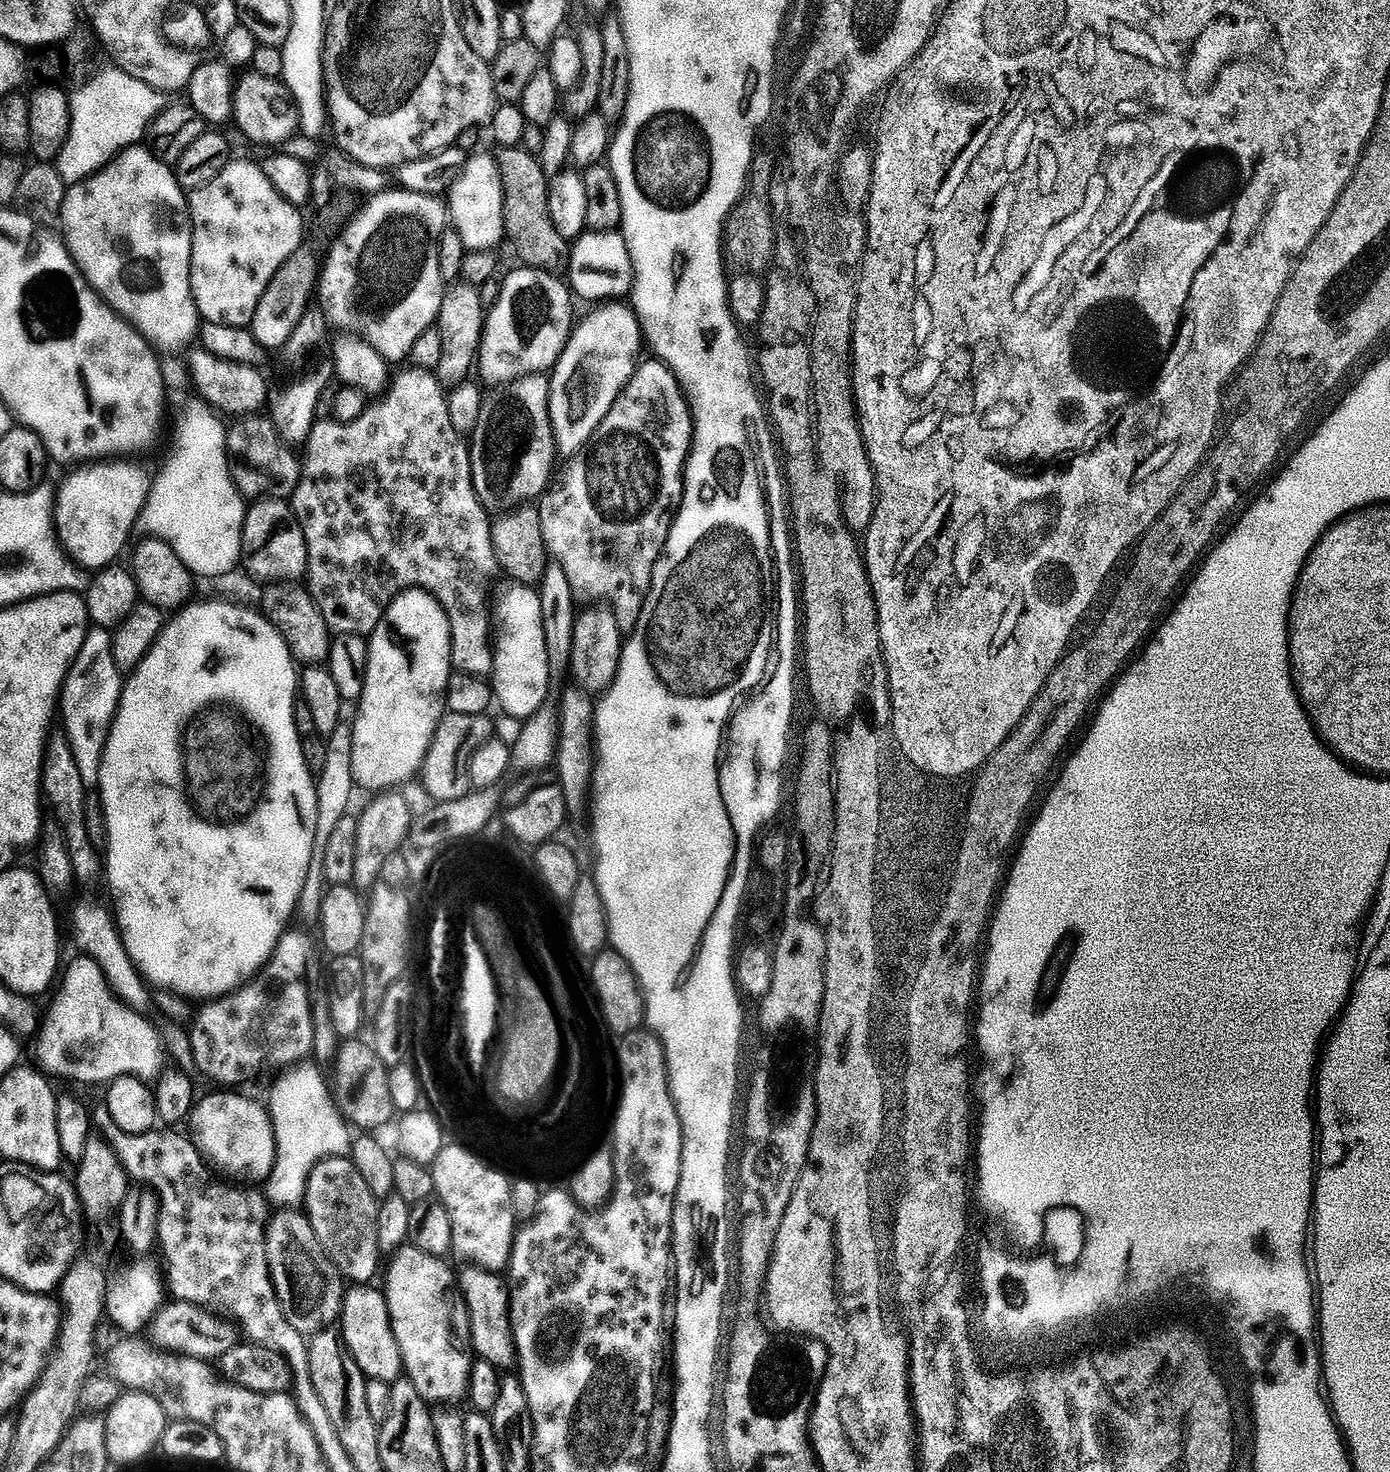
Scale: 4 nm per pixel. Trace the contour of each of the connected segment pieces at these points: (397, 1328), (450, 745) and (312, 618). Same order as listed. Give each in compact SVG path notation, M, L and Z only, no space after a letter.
M417 1246L408 1247L401 1247L392 1256L392 1265L388 1268L388 1313L392 1319L394 1338L404 1359L407 1379L414 1382L418 1394L422 1394L424 1400L436 1406L444 1406L448 1404L444 1396L452 1396L459 1401L469 1391L469 1376L474 1363L473 1357L464 1356L463 1350L456 1345L456 1340L452 1337L452 1288L454 1292L458 1276L444 1265L446 1263L443 1259L424 1253Z
M444 716L429 741L429 749L422 761L420 774L424 776L424 788L435 803L459 802L470 794L468 762L488 738L495 735L496 728L491 717L461 718Z
M276 574L264 584L264 596L262 595L262 603L264 609L268 612L268 617L282 629L292 641L295 642L296 648L304 656L305 661L315 662L323 660L329 655L328 651L334 648L332 643L332 627L330 626L330 618L328 611L324 605L322 594L313 582L311 575L308 574Z

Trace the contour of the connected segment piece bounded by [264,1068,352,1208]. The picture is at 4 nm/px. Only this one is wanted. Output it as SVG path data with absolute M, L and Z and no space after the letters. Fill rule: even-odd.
M314 1068L300 1071L298 1074L278 1081L272 1088L271 1113L276 1115L275 1127L276 1164L269 1176L264 1194L271 1205L280 1208L292 1208L307 1195L309 1174L326 1159L342 1158L351 1153L351 1129L344 1119L340 1128L332 1128L328 1120L320 1120L316 1128L316 1116L308 1116L308 1104L328 1104L328 1112L339 1108L331 1087ZM320 1096L320 1100L316 1100ZM279 1114L279 1116L278 1116Z

